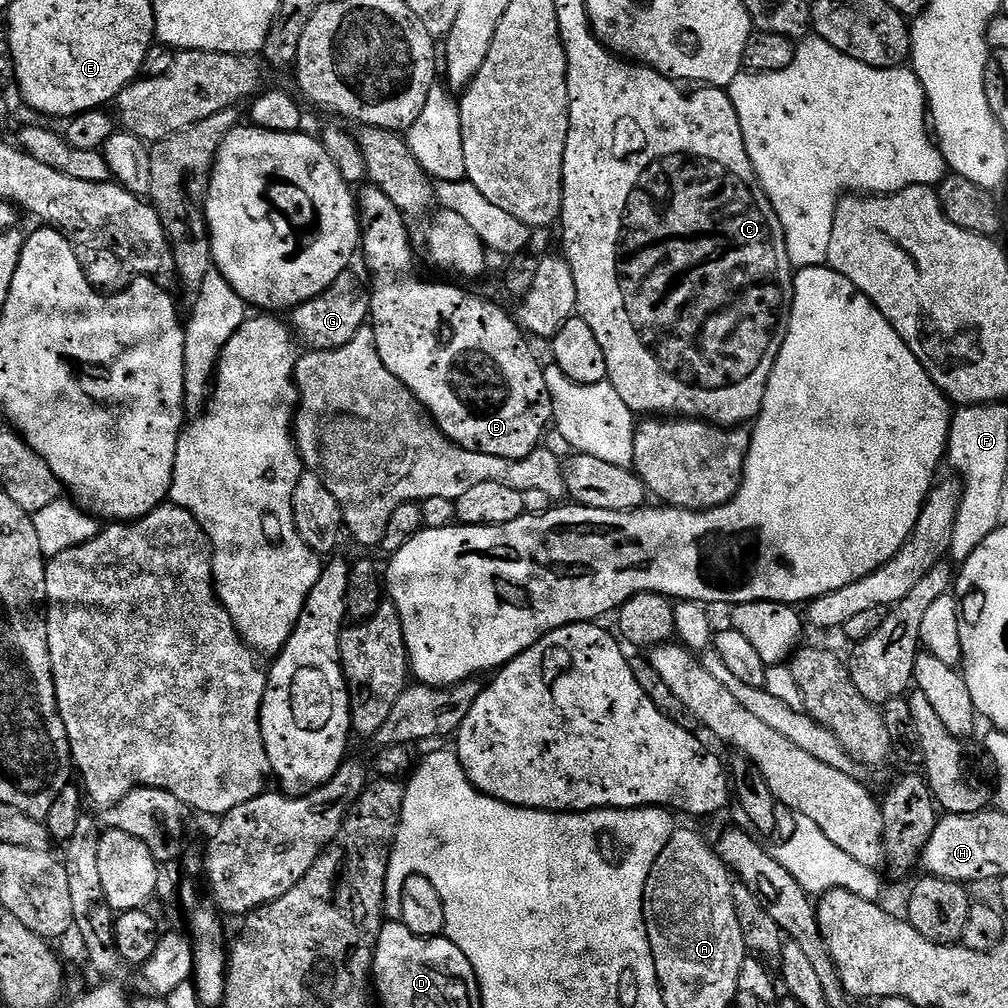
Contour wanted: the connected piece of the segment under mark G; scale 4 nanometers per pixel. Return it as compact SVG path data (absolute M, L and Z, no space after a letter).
M351 271L342 273L322 294L291 309L291 327L303 343L304 340L308 343L309 349L317 352L329 352L346 346L346 342L350 342L354 338L354 334L358 334L358 330L369 323L372 297L369 289L365 285L363 288L359 278L352 275Z

